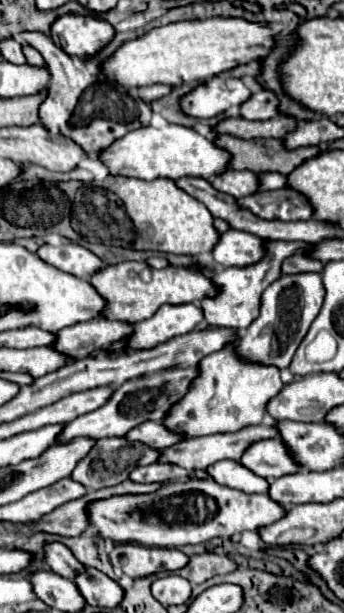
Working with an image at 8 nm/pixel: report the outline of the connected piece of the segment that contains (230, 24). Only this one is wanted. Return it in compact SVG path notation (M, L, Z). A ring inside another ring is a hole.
M206 18L206 20L182 20L162 28L154 28L138 40L126 42L110 60L104 62L102 72L108 78L118 80L130 88L148 84L194 84L230 72L242 64L262 62L274 48L274 30L266 22L250 22L244 18Z

